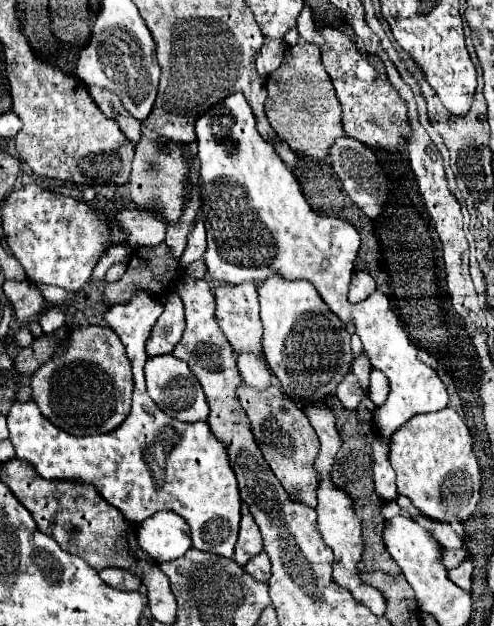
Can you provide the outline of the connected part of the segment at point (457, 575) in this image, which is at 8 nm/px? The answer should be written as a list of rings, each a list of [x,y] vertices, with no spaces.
[[[463,561],[459,567],[455,567],[455,569],[449,571],[449,577],[461,589],[471,591],[471,573],[473,573],[473,563],[471,561]]]

